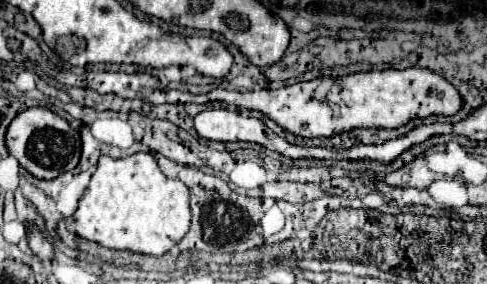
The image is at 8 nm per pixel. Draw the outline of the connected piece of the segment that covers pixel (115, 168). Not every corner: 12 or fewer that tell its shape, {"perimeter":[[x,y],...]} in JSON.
{"perimeter":[[151,153],[103,155],[66,227],[163,255],[189,231],[187,185]]}

